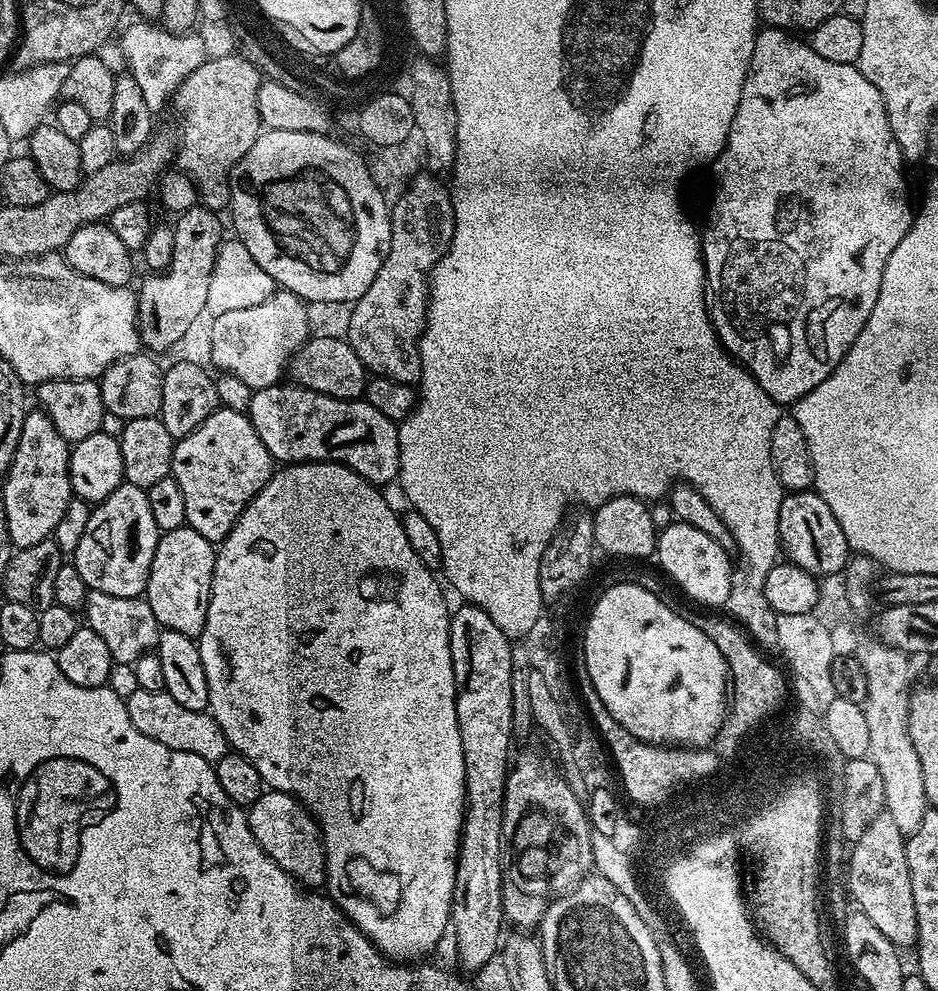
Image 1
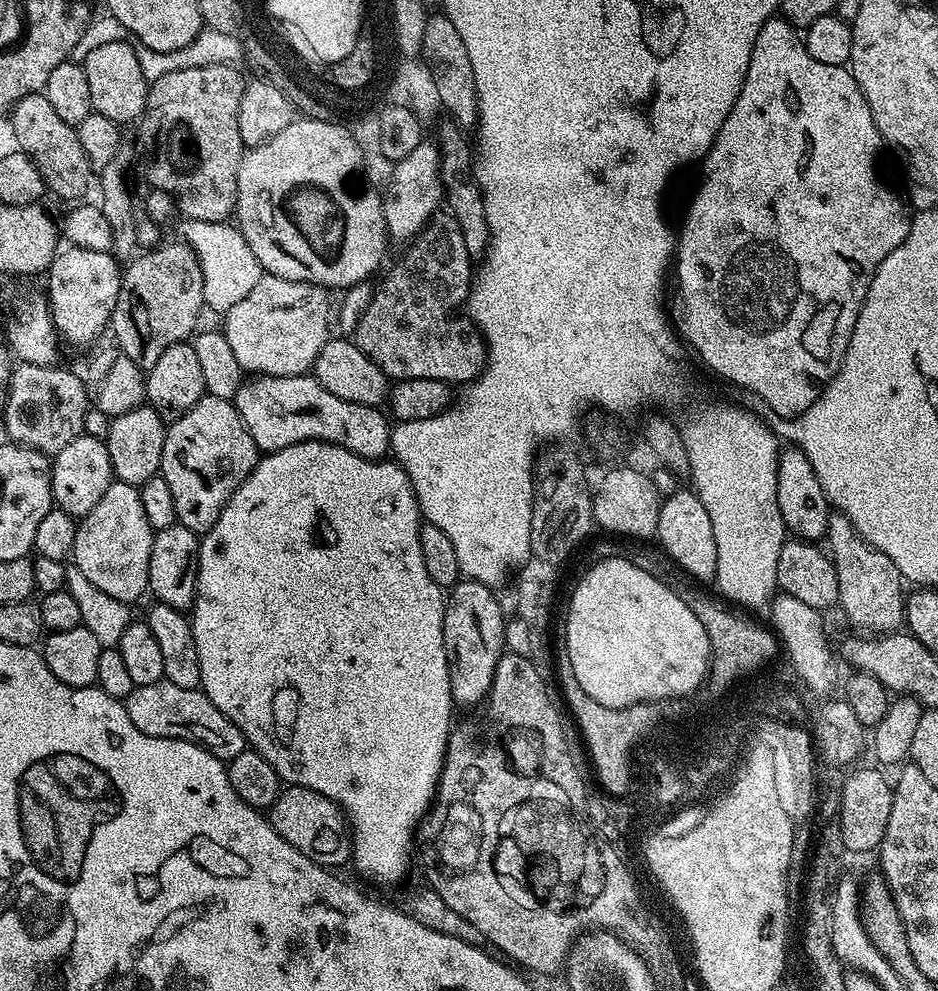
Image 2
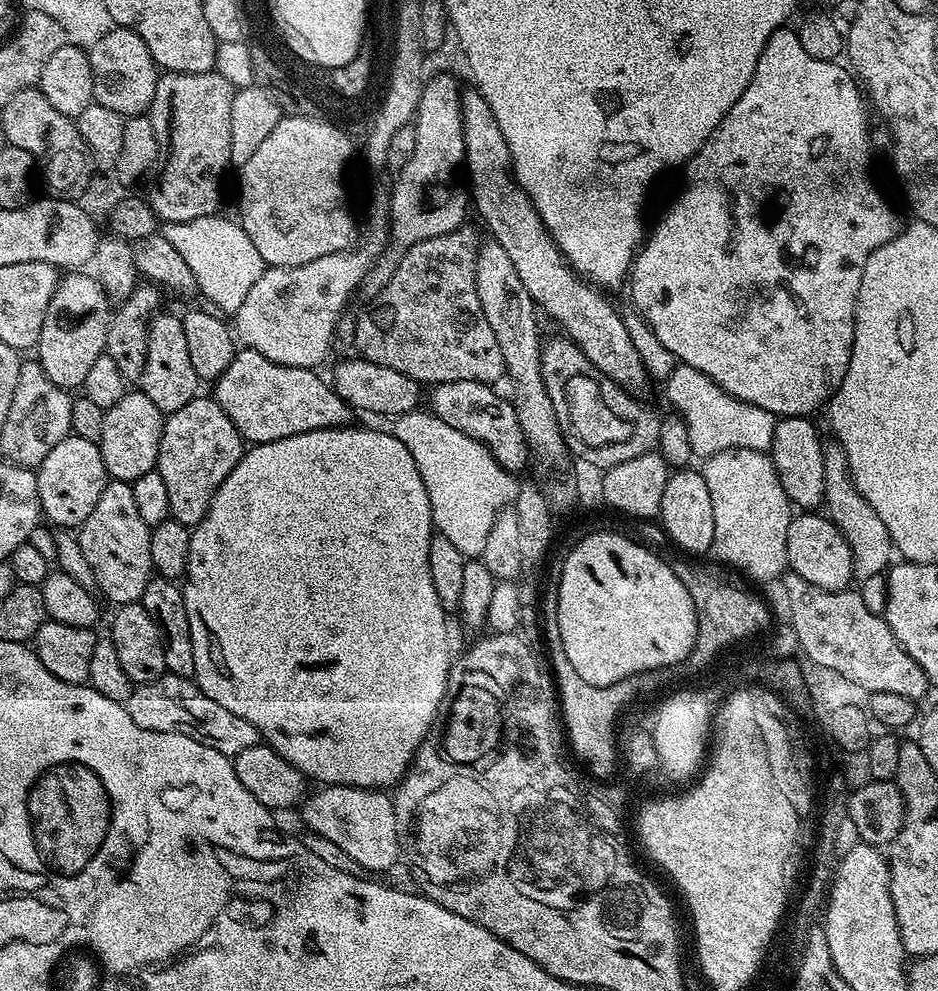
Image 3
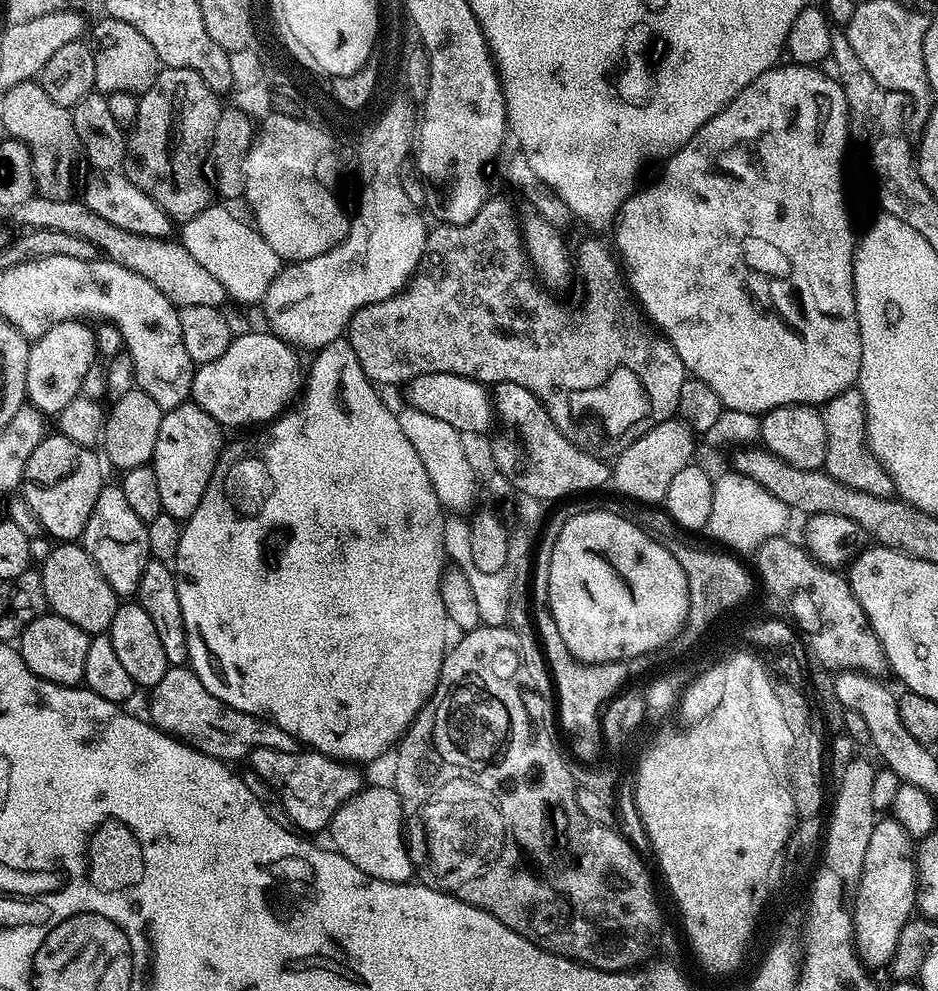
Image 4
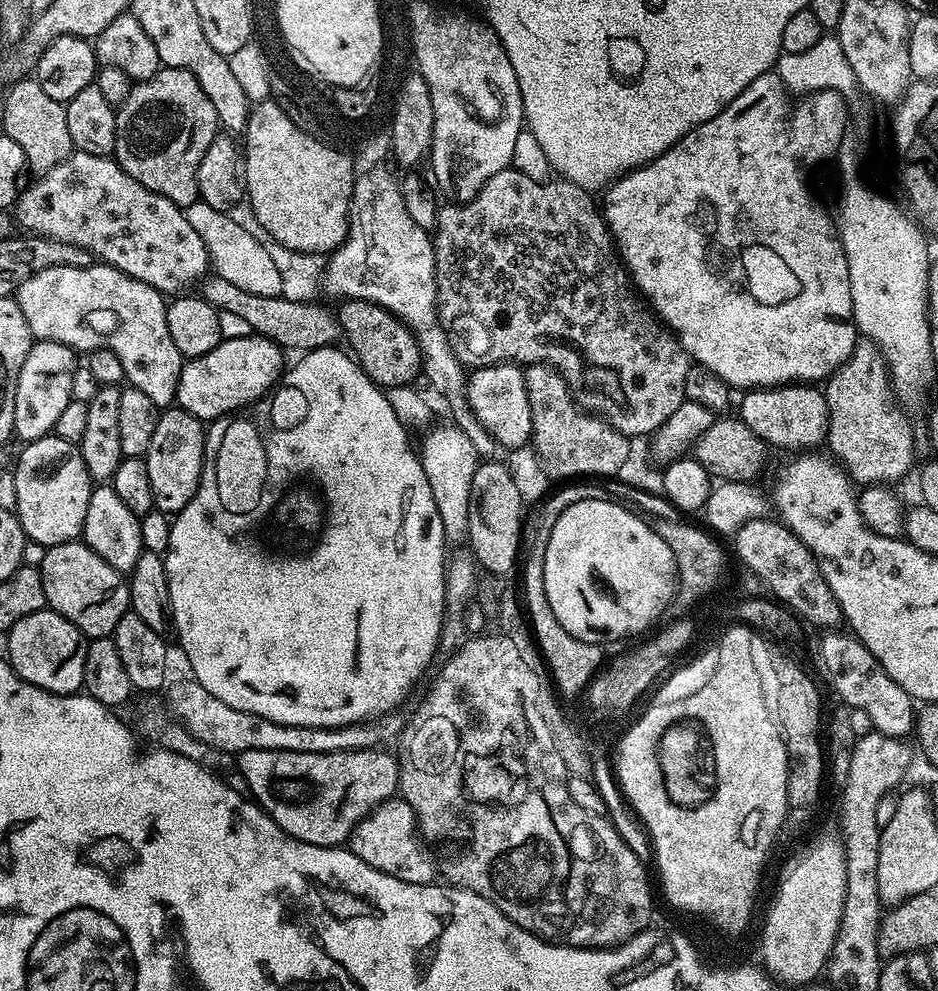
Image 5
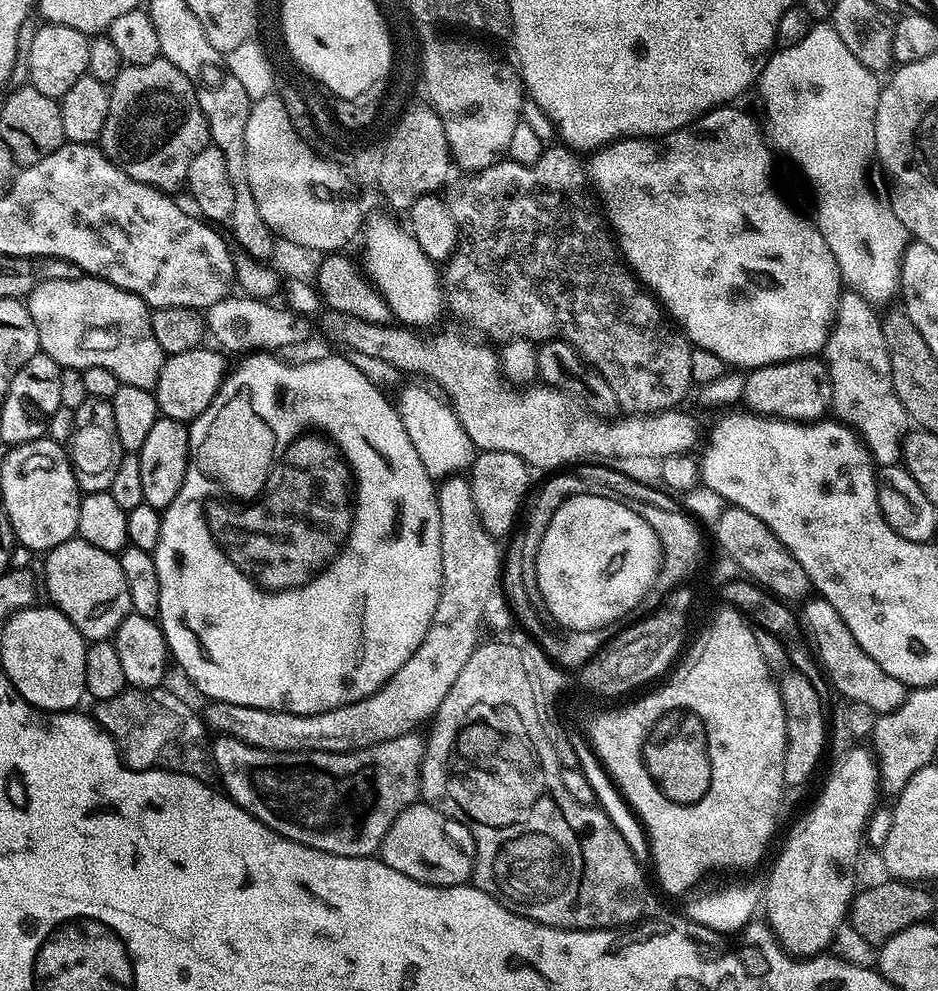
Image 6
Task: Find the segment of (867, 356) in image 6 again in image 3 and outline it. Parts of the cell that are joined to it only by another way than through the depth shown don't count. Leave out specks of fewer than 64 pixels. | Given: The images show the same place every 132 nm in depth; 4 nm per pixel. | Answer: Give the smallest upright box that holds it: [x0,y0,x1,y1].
[823,442,894,580]

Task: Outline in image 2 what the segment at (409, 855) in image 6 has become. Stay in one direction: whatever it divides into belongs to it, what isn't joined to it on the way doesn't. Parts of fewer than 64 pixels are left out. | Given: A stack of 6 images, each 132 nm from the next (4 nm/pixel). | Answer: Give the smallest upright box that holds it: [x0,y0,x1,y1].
[266,786,354,866]

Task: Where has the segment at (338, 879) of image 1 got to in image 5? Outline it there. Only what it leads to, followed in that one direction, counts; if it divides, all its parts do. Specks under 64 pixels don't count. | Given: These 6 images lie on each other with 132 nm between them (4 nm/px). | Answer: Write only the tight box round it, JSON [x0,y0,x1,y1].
[163,350,446,728]

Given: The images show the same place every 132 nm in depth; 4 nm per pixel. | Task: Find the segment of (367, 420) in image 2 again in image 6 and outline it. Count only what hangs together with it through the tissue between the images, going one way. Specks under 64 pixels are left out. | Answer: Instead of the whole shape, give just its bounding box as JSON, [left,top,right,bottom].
[154,346,229,422]

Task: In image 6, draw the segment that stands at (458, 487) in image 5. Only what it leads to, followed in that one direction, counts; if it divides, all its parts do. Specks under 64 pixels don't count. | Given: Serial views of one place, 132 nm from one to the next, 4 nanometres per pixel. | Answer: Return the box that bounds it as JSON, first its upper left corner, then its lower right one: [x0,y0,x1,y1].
[398,387,474,482]

